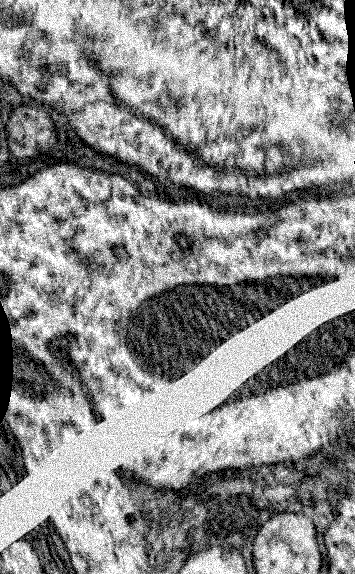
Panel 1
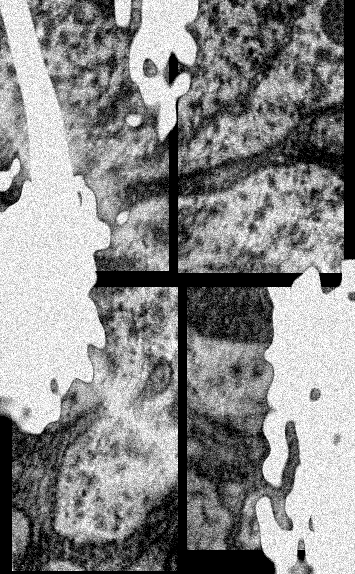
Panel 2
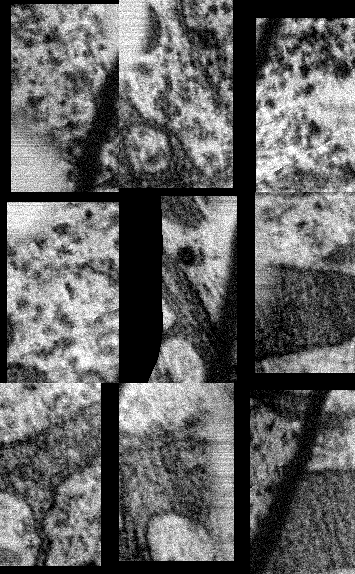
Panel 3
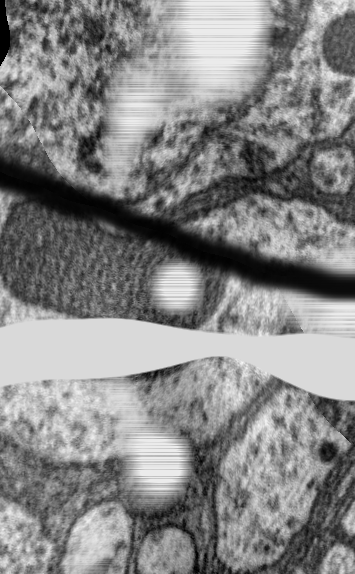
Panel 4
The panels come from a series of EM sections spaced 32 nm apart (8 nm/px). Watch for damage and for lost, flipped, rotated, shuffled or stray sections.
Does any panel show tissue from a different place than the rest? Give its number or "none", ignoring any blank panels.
none

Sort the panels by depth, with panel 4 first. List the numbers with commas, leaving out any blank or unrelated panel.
4, 3, 2, 1

